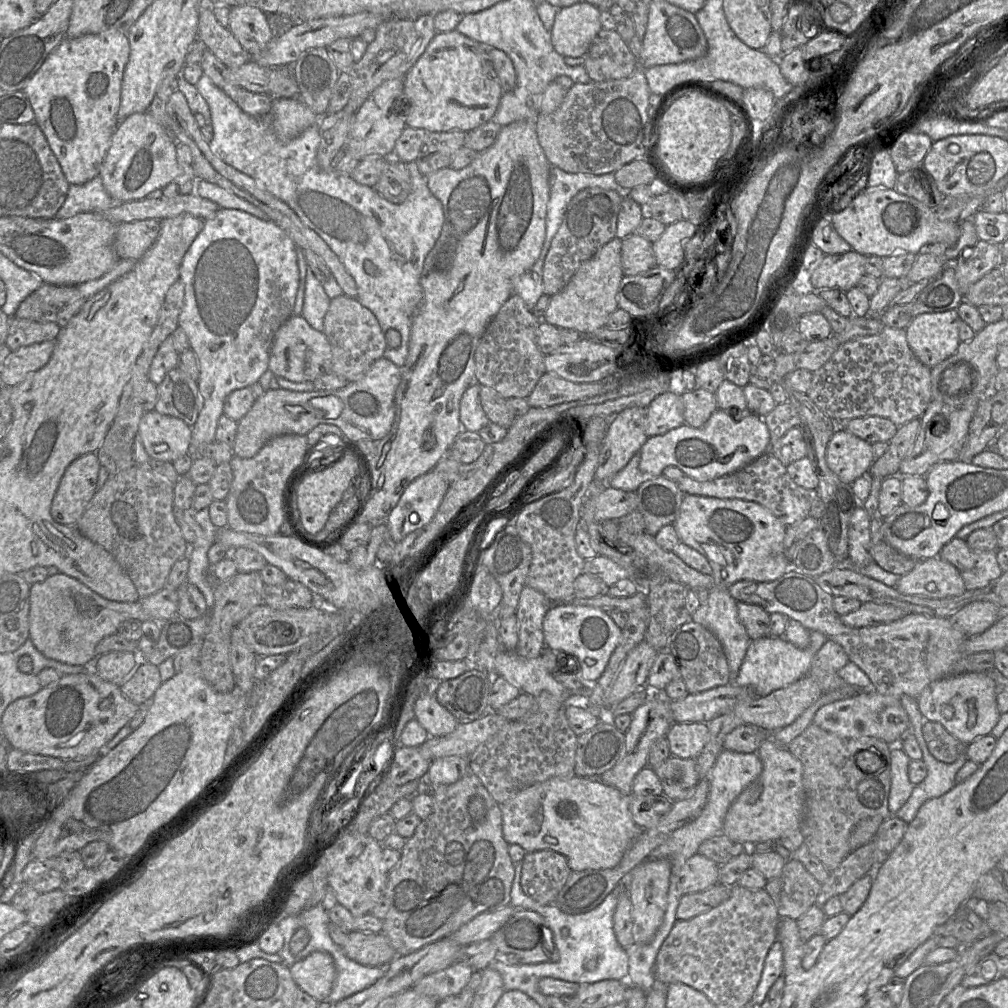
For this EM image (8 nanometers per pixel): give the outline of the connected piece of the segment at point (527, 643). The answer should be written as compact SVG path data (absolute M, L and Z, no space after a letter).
M525 585L520 593L516 617L518 643L515 651L525 658L538 657L546 646L543 619L553 602L541 592Z

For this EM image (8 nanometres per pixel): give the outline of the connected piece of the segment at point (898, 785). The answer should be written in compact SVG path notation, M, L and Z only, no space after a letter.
M892 746L890 750L890 778L891 785L888 796L888 810L891 815L907 802L913 785L908 777L909 757L900 746Z

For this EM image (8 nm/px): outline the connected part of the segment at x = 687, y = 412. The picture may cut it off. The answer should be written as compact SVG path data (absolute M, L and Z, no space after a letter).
M696 387L691 391L684 391L681 398L685 424L694 428L701 427L718 409L715 394L703 388Z

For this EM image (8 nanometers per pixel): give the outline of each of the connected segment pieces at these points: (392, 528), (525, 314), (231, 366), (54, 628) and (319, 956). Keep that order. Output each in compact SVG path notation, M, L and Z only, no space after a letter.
M433 469L411 482L386 519L390 539L395 544L399 543L409 533L428 524L438 510L448 487L445 478Z
M512 294L501 306L489 323L475 351L475 382L494 389L503 398L527 398L533 391L541 376L546 372L544 356L536 344L536 332L540 325L538 316L534 315L523 299Z
M221 207L212 217L204 219L203 229L197 234L182 259L179 269L179 279L184 284L185 295L178 322L179 326L184 330L188 337L190 349L192 349L198 357L200 369L197 383L199 393L202 397L202 408L196 423L192 426L190 453L193 456L196 456L197 450L200 450L203 445L215 441L218 420L220 416L224 414L223 407L227 396L234 390L248 387L258 382L261 375L268 370L270 349L274 335L279 327L293 315L293 308L299 287L297 246L287 232L272 220L262 220L241 210Z
M66 574L48 576L43 582L30 586L29 596L29 638L35 648L46 658L69 665L92 664L97 658L96 645L105 637L117 633L119 626L130 619L141 622L151 620L151 615L139 601L116 602L103 598L90 588Z
M314 951L289 967L297 986L318 1002L329 998L336 979L332 956L325 951Z

